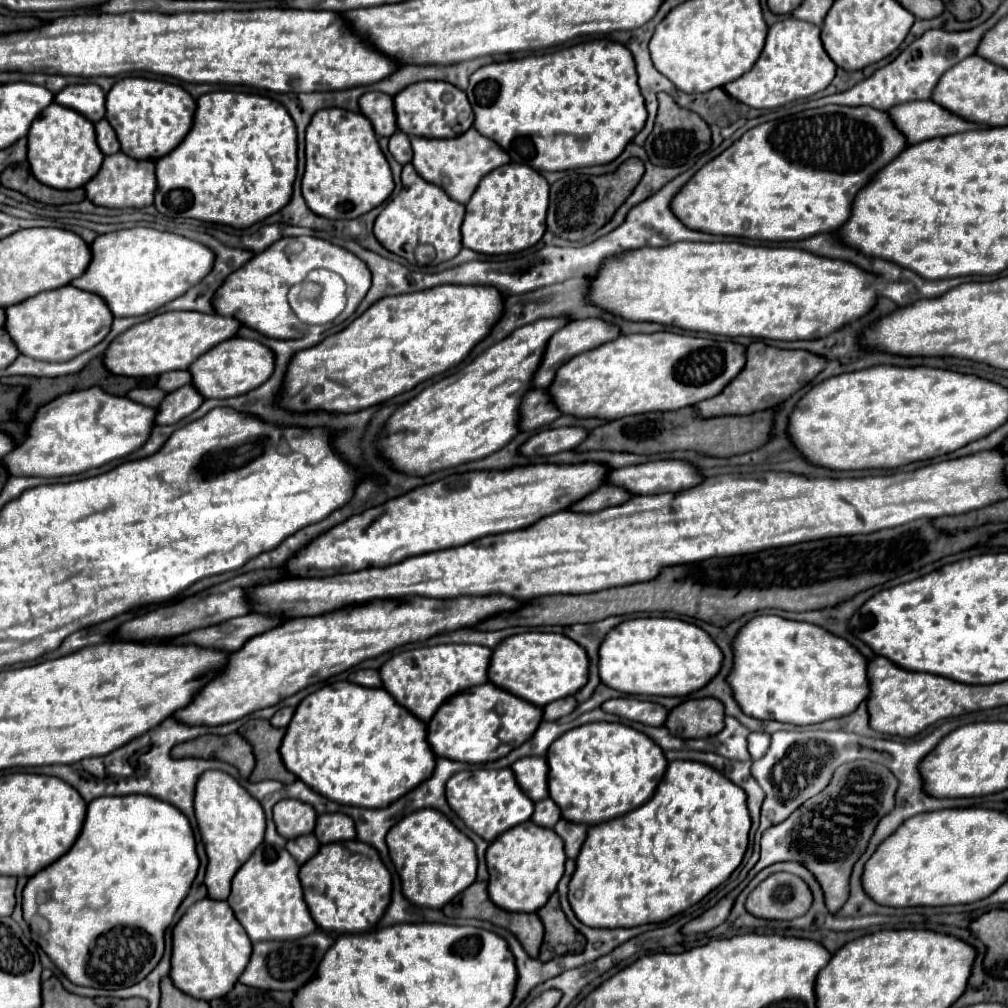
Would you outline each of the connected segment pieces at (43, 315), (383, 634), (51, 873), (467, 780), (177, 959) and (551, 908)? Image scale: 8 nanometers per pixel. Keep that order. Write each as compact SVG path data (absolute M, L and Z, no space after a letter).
M73 286L47 290L23 304L13 304L5 308L5 316L3 328L9 332L11 340L15 340L19 352L45 362L65 362L93 348L109 334L113 322L113 314L103 298Z
M463 596L463 600L447 600L447 604L439 604L439 600L403 600L403 604L371 600L363 608L341 608L339 612L331 612L331 616L315 616L315 620L311 616L307 620L287 620L269 632L253 636L239 652L233 652L227 668L189 706L179 710L175 718L205 726L235 722L255 710L275 706L287 696L341 674L363 660L411 642L425 642L443 632L471 628L475 620L483 620L491 612L503 612L503 608L519 608L519 604L507 600L507 596L491 596L491 600Z
M131 794L131 796L101 796L95 798L93 802L87 804L87 816L81 828L79 838L75 844L69 848L67 854L63 854L55 864L49 864L43 868L43 872L37 872L35 876L29 878L25 890L23 890L23 918L31 928L33 940L41 946L41 950L51 958L51 962L77 986L91 986L91 988L105 988L105 990L117 990L123 986L137 984L143 980L161 960L163 956L163 934L167 926L171 924L179 904L189 892L189 886L197 874L199 868L199 858L195 852L195 838L189 820L179 812L175 806L157 800L153 796L143 796L143 794Z
M479 768L471 772L457 772L455 776L449 778L445 786L445 798L451 810L465 822L465 826L479 834L485 842L493 842L505 830L527 822L533 812L533 802L517 786L511 768L503 770Z
M203 898L195 902L173 928L171 980L173 984L199 1000L213 1000L225 996L239 980L243 968L251 958L251 940L243 926L235 920L229 904L223 900Z
M555 894L543 908L537 910L537 914L545 926L545 940L539 960L553 960L555 956L583 952L585 938L571 926L571 922L559 908L559 900Z

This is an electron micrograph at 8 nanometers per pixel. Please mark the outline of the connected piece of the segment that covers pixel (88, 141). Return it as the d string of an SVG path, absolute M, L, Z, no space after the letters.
M49 104L41 116L31 124L29 130L29 164L33 176L59 190L75 190L85 186L91 180L103 162L103 152L95 142L93 122L83 118L79 112L71 108L63 108L59 104Z

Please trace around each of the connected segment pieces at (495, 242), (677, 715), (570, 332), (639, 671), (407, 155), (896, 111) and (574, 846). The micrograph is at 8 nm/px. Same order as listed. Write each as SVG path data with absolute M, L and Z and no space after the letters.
M505 164L487 174L467 204L461 226L463 246L479 254L515 254L535 246L545 234L545 216L549 204L549 184L533 168L525 164Z
M715 698L685 700L669 712L665 726L679 738L705 738L723 730L723 704Z
M599 318L591 320L579 320L567 324L567 328L561 328L551 338L551 344L547 344L547 352L543 356L543 368L535 372L535 388L547 388L553 382L553 376L559 366L563 366L573 356L593 350L609 340L615 340L619 336L619 330L605 324Z
M679 618L627 620L613 628L599 648L601 680L609 688L635 696L689 696L715 678L719 664L723 652L715 640L703 628Z
M397 130L397 132L389 138L389 152L393 154L393 158L395 158L399 164L411 162L413 150L411 150L411 144L409 144L409 136Z
M933 100L897 104L895 108L889 108L887 112L891 112L891 120L895 120L895 128L899 128L903 136L907 136L909 144L917 144L937 136L957 134L963 130L985 128L951 114L939 104L933 104Z
M559 820L559 824L555 824L553 830L561 836L561 840L565 844L567 858L577 858L577 854L581 850L581 844L585 842L585 836L587 836L587 826L571 824L567 820Z

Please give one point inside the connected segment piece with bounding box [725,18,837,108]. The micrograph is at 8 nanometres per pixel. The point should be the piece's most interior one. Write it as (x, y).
(793, 64)

